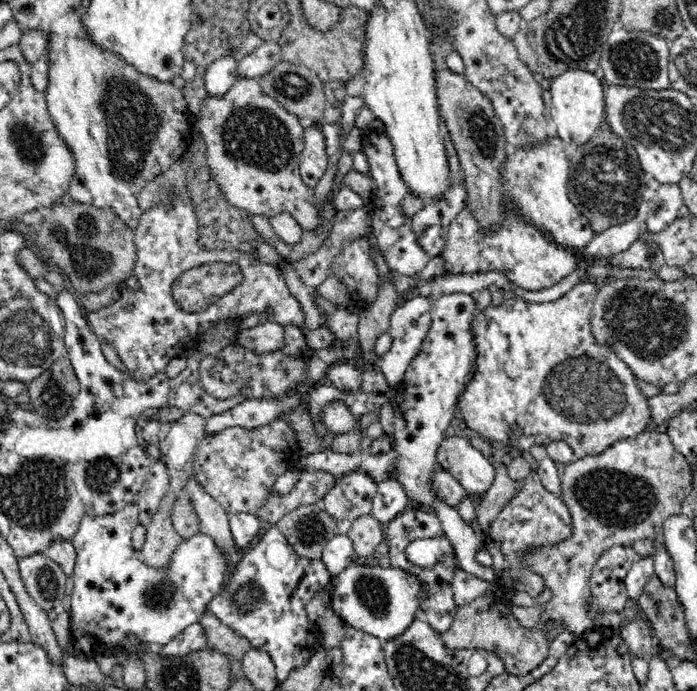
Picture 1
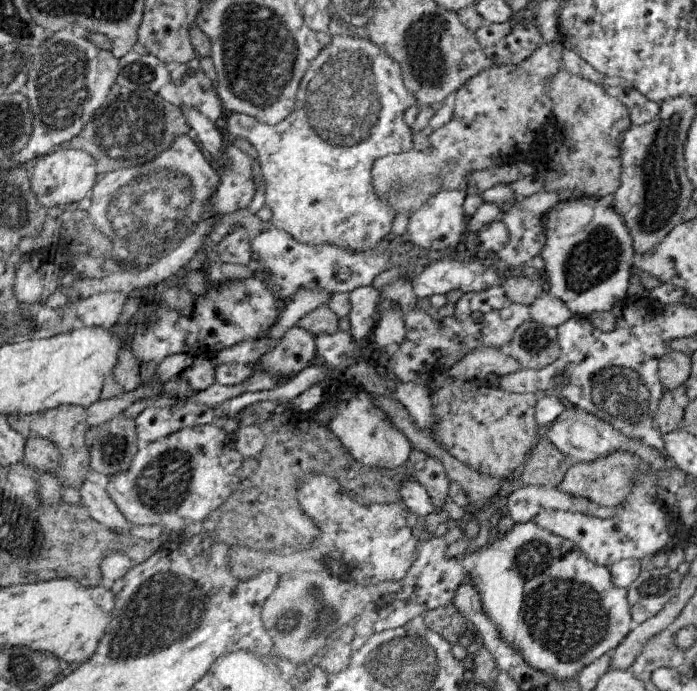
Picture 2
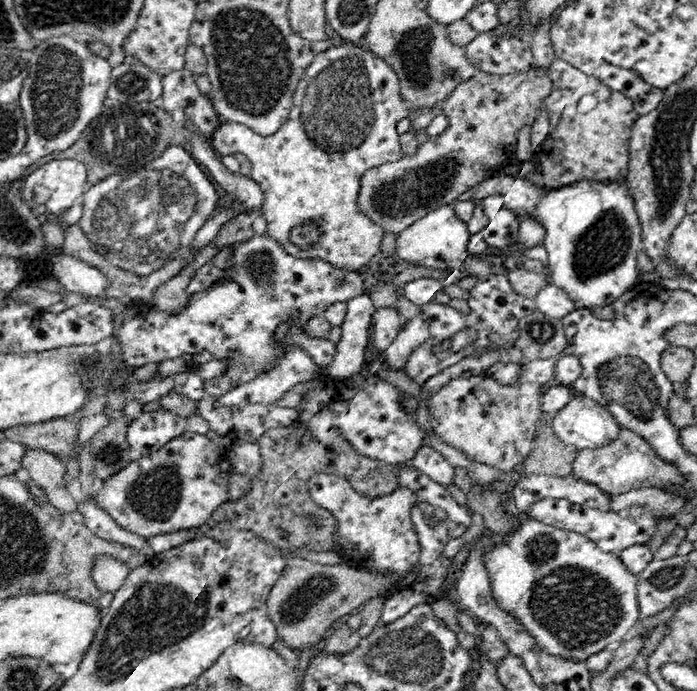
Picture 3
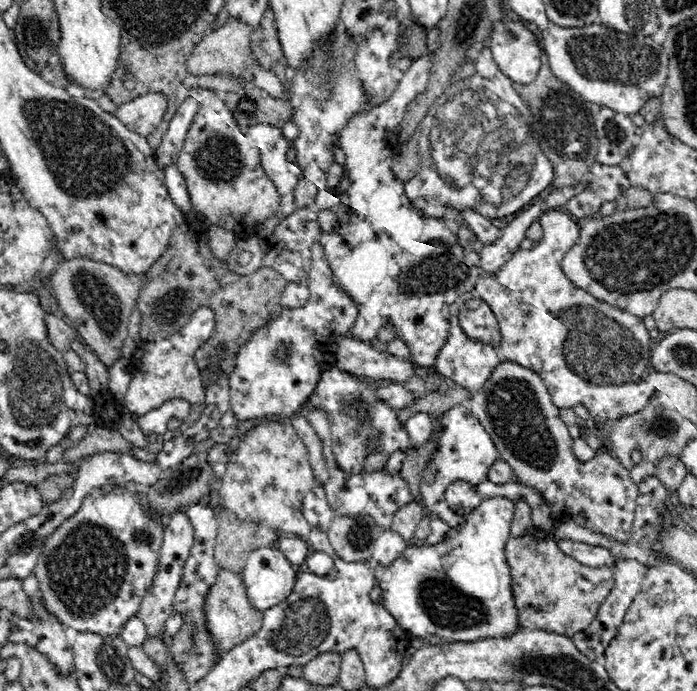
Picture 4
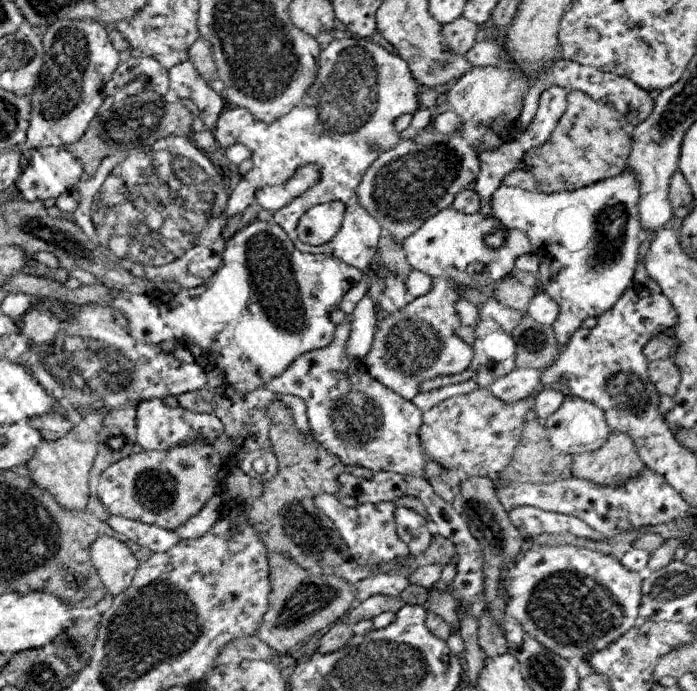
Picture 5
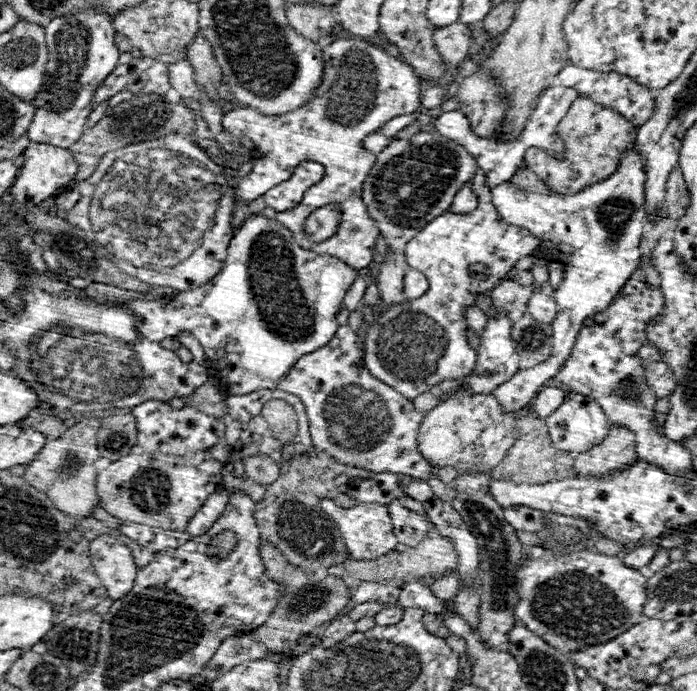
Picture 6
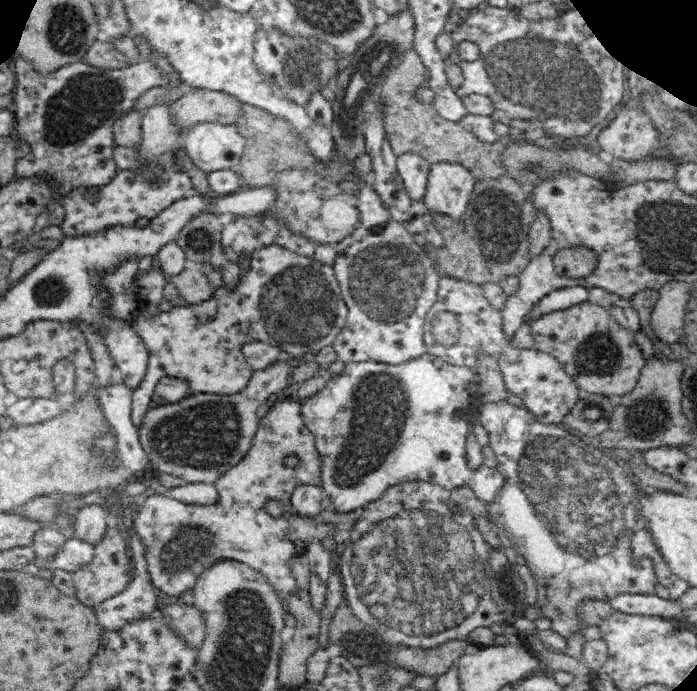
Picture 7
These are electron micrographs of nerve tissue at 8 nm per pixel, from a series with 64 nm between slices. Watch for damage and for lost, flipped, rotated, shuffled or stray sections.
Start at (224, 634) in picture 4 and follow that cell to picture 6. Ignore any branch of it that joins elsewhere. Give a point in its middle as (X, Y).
(618, 450)

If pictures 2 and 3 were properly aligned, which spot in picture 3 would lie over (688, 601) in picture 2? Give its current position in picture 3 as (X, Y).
(695, 592)

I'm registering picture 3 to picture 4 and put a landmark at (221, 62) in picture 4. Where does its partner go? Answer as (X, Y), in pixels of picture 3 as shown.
(65, 479)

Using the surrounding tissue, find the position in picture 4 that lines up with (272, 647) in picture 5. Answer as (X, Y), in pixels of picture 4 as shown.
(56, 269)

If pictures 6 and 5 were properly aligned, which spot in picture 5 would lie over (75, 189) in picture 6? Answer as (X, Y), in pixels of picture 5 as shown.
(75, 189)

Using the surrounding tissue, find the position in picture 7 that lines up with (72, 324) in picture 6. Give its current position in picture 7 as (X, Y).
(555, 531)

